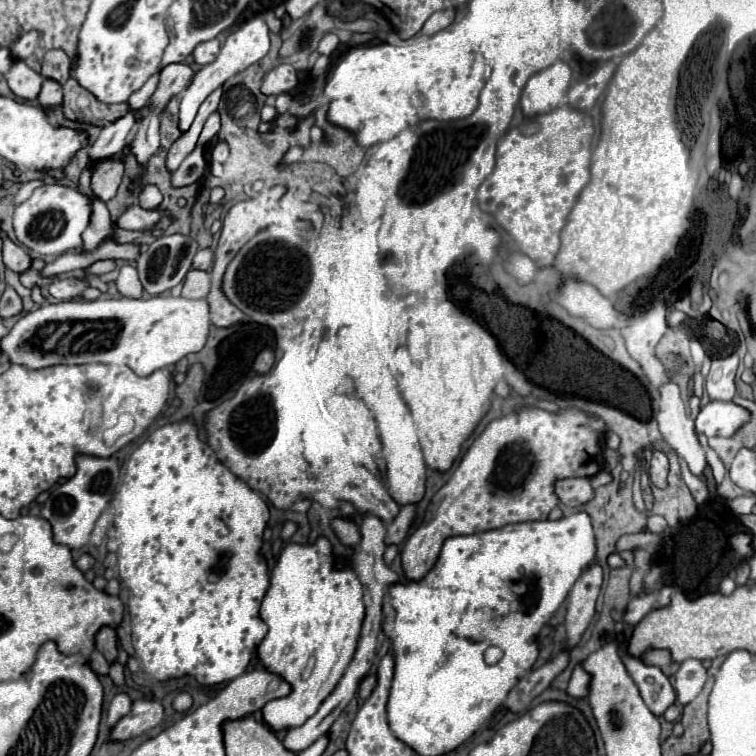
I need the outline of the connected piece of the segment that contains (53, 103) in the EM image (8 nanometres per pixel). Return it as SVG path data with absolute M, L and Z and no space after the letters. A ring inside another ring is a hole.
M45 79L41 93L39 93L39 105L43 111L51 111L55 107L59 107L63 101L63 93L61 93L61 85L57 81Z

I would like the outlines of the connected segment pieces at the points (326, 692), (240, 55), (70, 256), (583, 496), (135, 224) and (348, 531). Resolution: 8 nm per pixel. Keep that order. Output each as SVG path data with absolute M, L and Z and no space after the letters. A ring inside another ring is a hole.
M325 537L317 539L315 545L289 543L271 571L271 585L261 603L259 615L267 623L269 631L259 643L257 657L267 671L283 677L291 685L291 693L287 697L273 699L261 709L263 723L273 731L303 725L303 721L307 721L307 717L313 717L315 709L319 709L319 705L333 693L335 685L345 673L345 667L351 663L365 617L361 581L355 577L355 571L351 567L341 571L333 569L331 543Z
M259 17L257 19L251 19L247 21L245 25L241 25L239 29L231 31L229 37L225 39L223 47L221 47L221 53L217 55L217 59L209 65L205 65L203 69L199 69L195 73L195 77L191 79L191 85L187 85L187 89L181 93L181 105L179 105L179 131L185 133L189 127L191 127L191 121L195 119L195 113L199 111L199 105L215 91L219 89L229 77L233 77L235 73L247 69L249 65L257 63L261 57L265 57L269 51L269 29L265 25L265 21L261 21Z
M103 245L99 247L97 251L93 253L81 253L81 251L73 251L73 253L65 253L61 255L59 259L55 259L53 263L49 263L43 273L45 275L63 275L63 273L69 273L69 271L81 271L85 269L89 263L93 263L95 259L103 259L103 257L115 257L115 255L109 255L109 245Z
M571 477L555 481L555 495L569 507L579 507L593 497L593 487L587 477Z
M133 205L119 217L117 225L123 229L135 229L135 231L151 229L161 221L163 215L167 215L167 211L163 211L163 209L143 209L139 205Z
M335 519L333 521L333 529L337 533L337 537L345 543L345 545L357 545L359 543L359 531L357 525L345 519Z

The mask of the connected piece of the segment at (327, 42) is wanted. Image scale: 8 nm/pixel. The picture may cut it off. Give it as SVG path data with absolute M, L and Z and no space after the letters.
M329 33L329 35L325 35L323 37L323 41L319 43L319 53L321 55L331 55L335 49L337 49L337 45L339 45L339 39L337 39L337 35L333 35L333 33Z

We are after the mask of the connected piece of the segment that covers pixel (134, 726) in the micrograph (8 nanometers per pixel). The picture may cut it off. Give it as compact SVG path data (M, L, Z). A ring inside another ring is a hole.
M133 701L131 711L119 719L109 731L109 741L125 741L153 729L163 719L163 707L159 701Z

